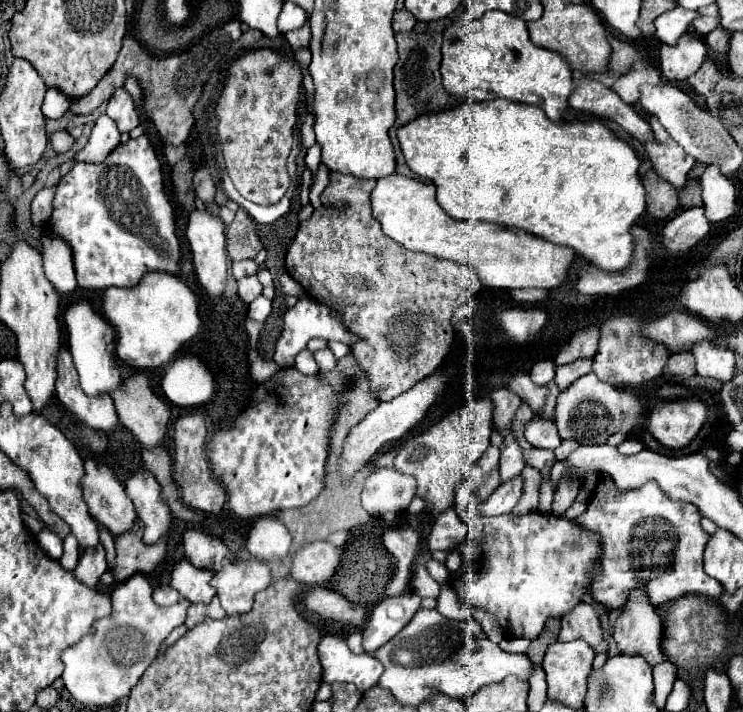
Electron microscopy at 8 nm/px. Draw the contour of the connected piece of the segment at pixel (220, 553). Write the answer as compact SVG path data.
M190 529L184 533L184 551L186 551L186 559L198 567L198 569L212 569L212 571L218 571L222 567L222 559L230 555L228 547L200 531L200 529Z

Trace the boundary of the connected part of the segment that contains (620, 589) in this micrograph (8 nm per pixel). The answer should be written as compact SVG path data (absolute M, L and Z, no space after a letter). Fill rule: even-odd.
M600 475L584 515L574 523L600 535L602 557L596 561L596 575L588 593L604 609L620 609L626 601L626 589L644 589L654 607L678 601L688 595L718 599L722 585L702 569L702 553L708 533L700 525L698 507L686 501L670 499L656 481L644 487L618 491L610 475Z

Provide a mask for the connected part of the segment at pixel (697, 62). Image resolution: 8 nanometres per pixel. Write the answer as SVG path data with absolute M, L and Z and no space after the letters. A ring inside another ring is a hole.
M682 35L674 47L662 45L660 49L662 77L666 81L684 81L700 69L704 57L706 57L704 41L692 35Z

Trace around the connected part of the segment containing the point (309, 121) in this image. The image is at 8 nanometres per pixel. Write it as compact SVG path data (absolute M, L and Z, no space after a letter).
M306 111L306 119L304 119L304 123L302 123L302 127L300 127L300 133L302 133L302 143L304 143L304 153L316 143L316 139L314 139L314 117L312 117L312 113L310 111Z

